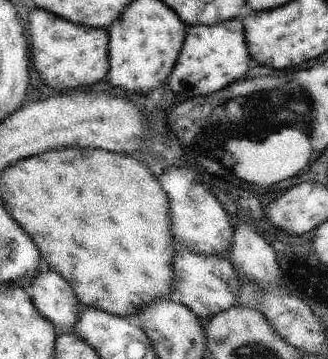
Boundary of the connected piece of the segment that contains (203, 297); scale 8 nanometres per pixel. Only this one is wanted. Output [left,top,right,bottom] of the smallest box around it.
[169,247,240,321]

